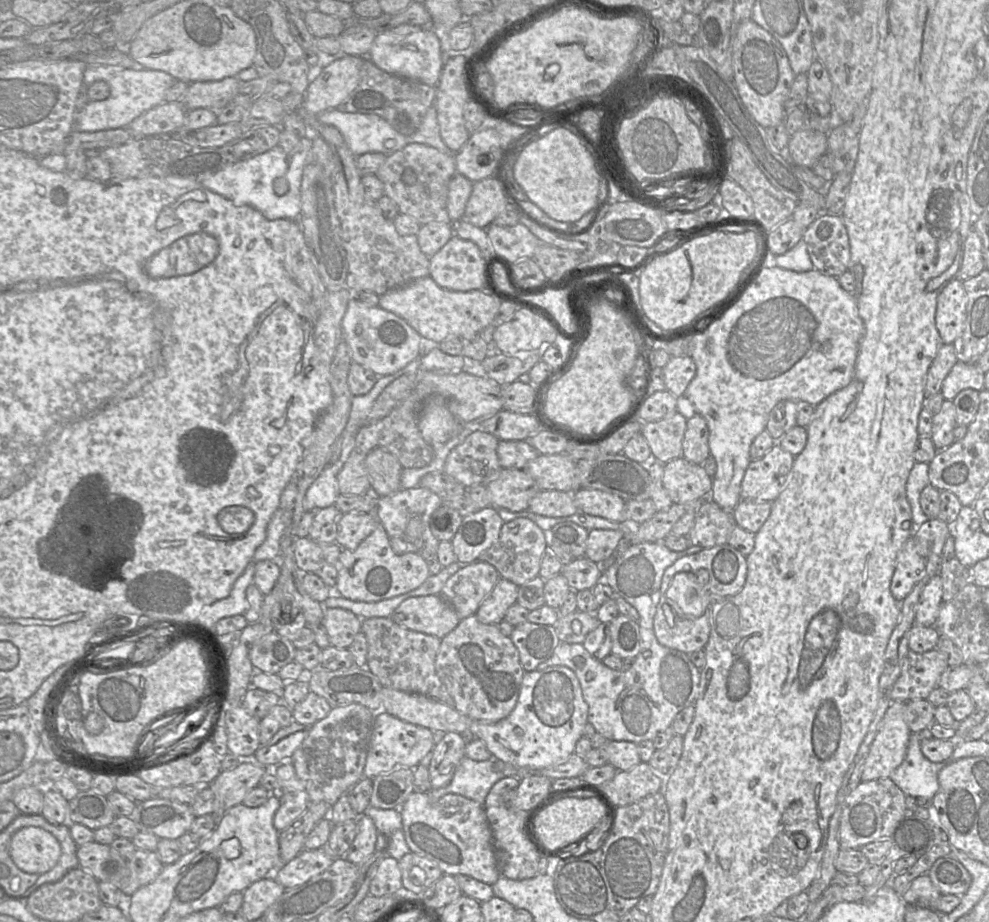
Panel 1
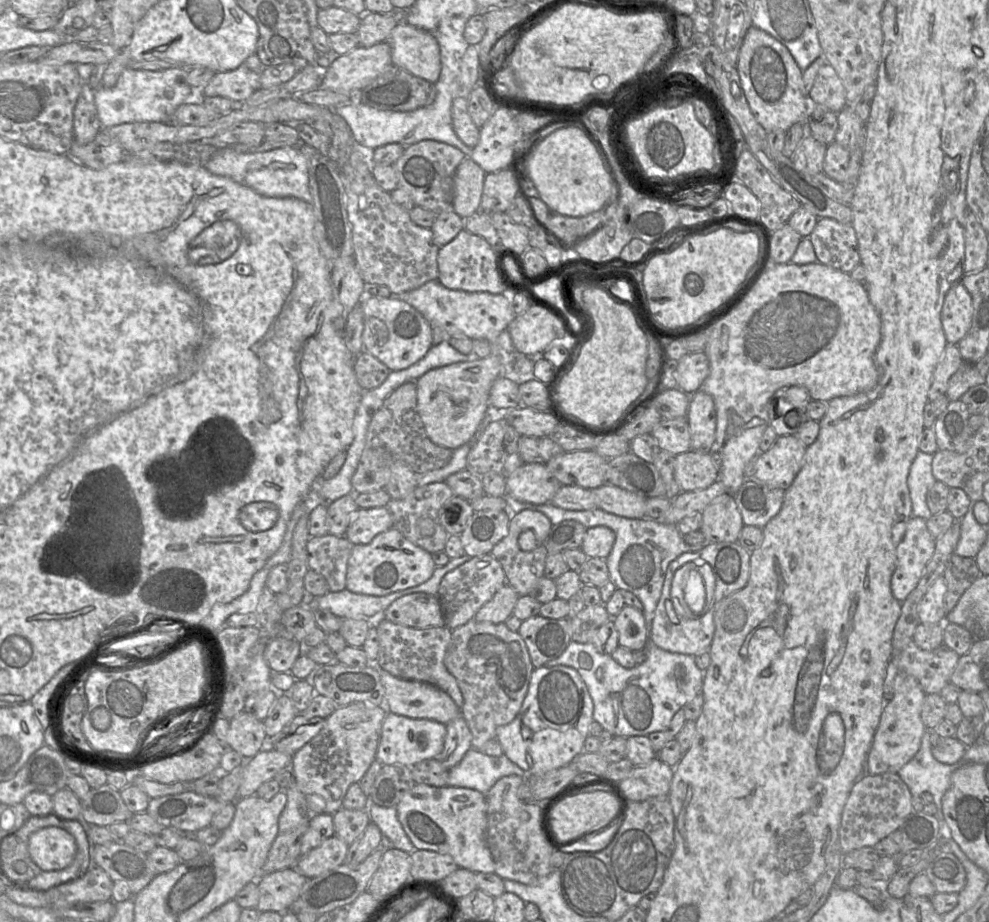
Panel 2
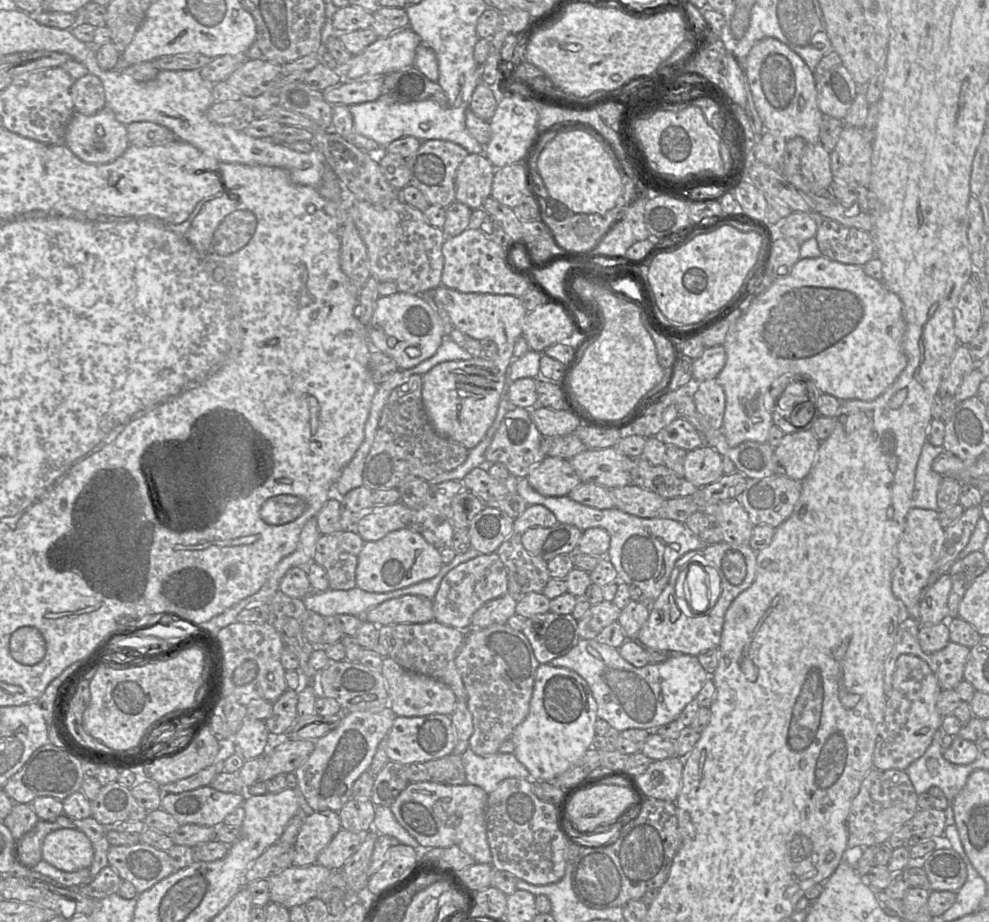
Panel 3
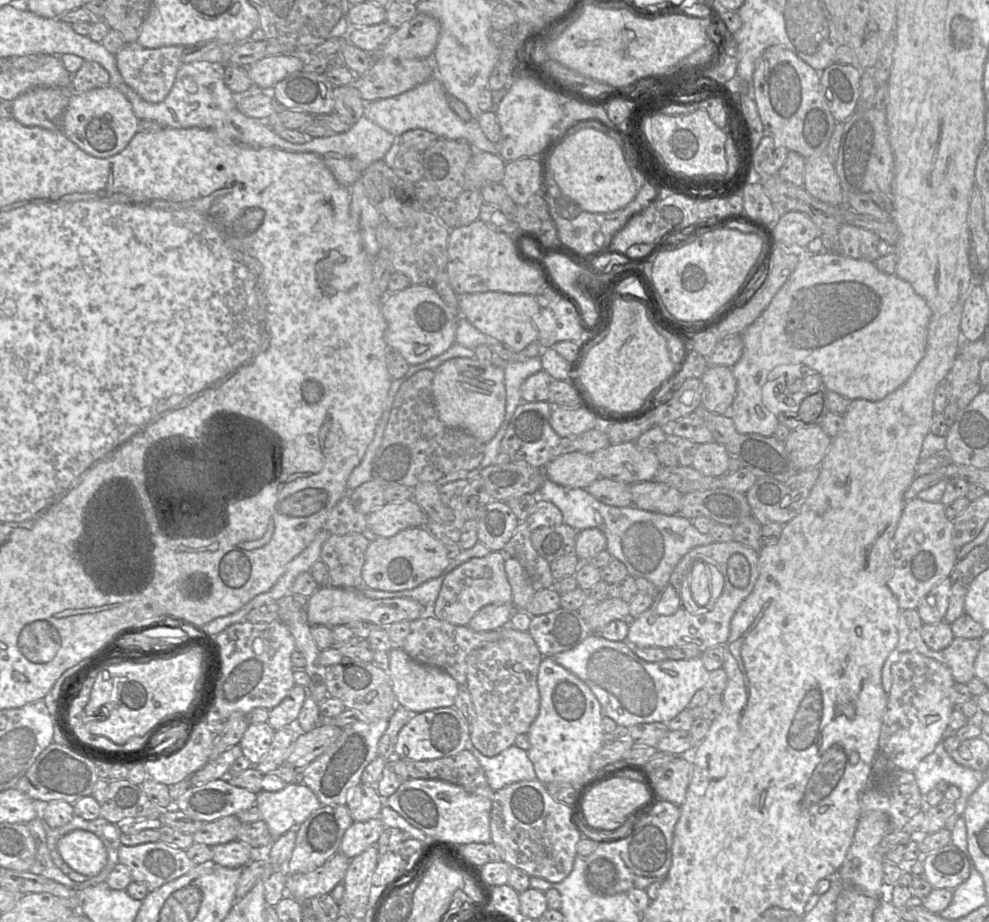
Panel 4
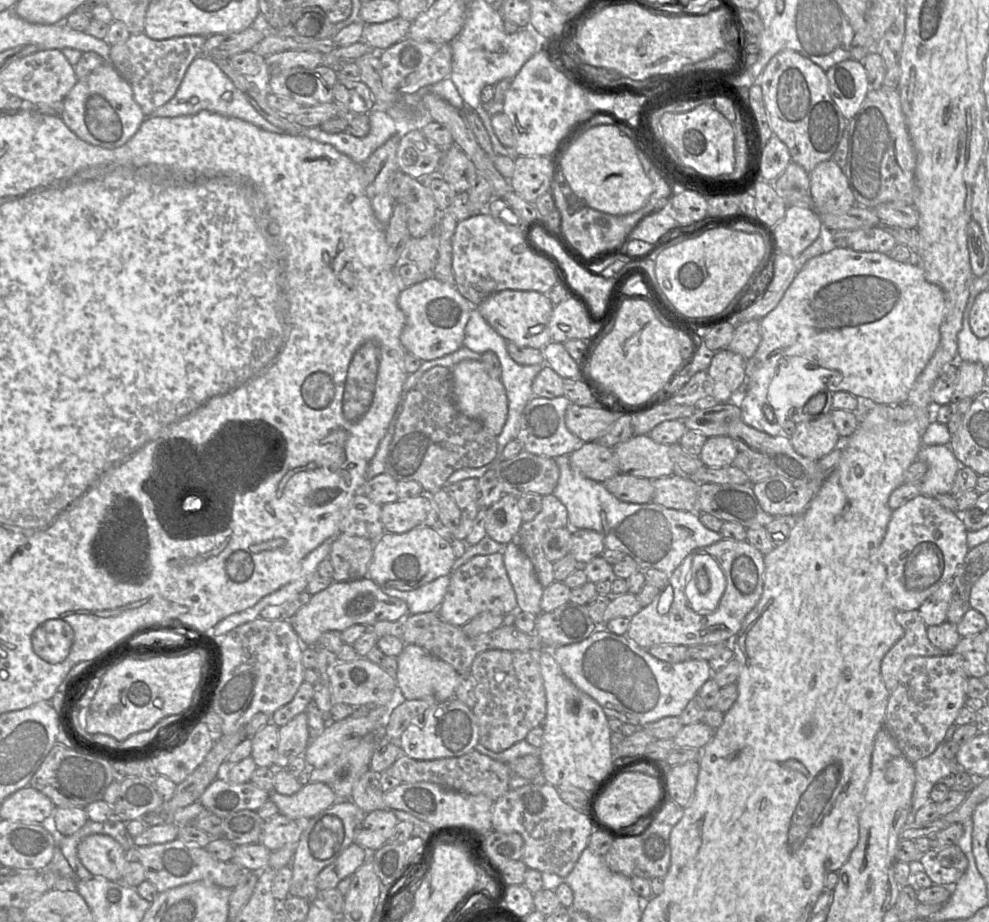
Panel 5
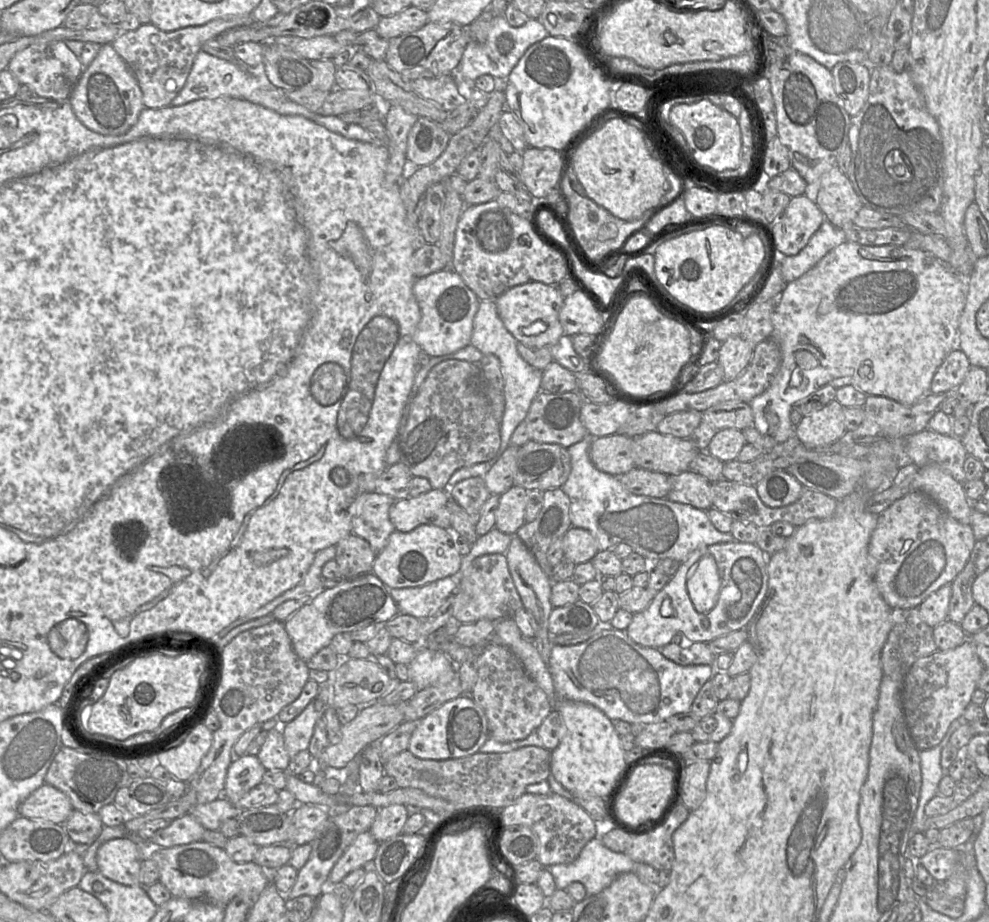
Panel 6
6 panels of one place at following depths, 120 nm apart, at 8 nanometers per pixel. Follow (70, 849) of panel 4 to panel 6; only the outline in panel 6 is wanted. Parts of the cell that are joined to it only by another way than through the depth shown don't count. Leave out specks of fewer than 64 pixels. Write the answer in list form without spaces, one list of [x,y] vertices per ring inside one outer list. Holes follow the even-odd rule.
[[[136,835],[103,843],[97,851],[96,862],[98,871],[106,878],[126,886],[140,885],[142,853]]]

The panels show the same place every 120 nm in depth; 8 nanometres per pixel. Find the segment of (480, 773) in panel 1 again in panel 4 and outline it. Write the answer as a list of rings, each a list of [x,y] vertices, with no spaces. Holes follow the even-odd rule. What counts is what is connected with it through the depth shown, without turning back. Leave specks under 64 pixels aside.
[[[471,744],[465,750],[477,758],[485,771],[489,787],[493,791],[519,782],[537,779],[533,763],[527,751],[512,745],[494,757],[481,754]]]

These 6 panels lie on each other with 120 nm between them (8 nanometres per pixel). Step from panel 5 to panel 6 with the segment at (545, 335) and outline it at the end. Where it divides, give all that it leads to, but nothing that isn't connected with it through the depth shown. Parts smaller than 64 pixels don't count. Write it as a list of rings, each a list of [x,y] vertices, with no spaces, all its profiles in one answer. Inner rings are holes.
[[[529,282],[506,290],[494,302],[504,327],[518,343],[528,347],[541,348],[552,346],[564,335],[559,322],[559,312],[564,299],[557,286]]]

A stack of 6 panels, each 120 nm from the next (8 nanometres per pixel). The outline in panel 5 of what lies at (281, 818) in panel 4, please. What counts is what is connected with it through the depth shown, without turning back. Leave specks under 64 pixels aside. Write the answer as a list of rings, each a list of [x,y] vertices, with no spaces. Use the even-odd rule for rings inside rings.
[[[308,783],[293,795],[282,795],[276,791],[269,793],[279,814],[291,819],[312,818],[337,802],[334,791],[325,783]]]

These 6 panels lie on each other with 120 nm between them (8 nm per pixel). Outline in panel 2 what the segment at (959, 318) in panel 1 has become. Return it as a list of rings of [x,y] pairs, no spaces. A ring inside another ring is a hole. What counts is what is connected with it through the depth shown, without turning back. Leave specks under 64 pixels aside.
[[[962,282],[954,284],[947,292],[941,321],[948,344],[958,344],[968,333],[973,316],[972,297]]]

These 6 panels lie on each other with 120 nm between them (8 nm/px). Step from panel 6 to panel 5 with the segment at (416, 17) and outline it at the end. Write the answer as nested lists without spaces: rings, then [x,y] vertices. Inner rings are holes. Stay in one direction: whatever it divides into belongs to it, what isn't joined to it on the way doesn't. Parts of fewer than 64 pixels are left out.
[[[398,16],[382,23],[365,24],[361,40],[370,45],[374,51],[384,51],[407,37],[412,22]]]

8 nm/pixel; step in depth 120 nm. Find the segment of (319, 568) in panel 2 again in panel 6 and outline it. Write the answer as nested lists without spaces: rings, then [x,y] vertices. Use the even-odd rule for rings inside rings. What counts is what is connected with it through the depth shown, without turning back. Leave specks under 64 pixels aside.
[[[352,533],[336,544],[334,560],[339,566],[339,576],[344,580],[372,573],[375,559],[376,554],[371,545]]]

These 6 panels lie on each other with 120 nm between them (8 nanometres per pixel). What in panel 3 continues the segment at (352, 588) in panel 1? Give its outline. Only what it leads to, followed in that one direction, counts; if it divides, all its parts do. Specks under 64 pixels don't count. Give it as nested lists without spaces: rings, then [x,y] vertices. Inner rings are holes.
[[[408,528],[389,532],[377,541],[364,542],[358,556],[356,586],[367,592],[388,592],[436,576],[443,566],[439,550]]]

